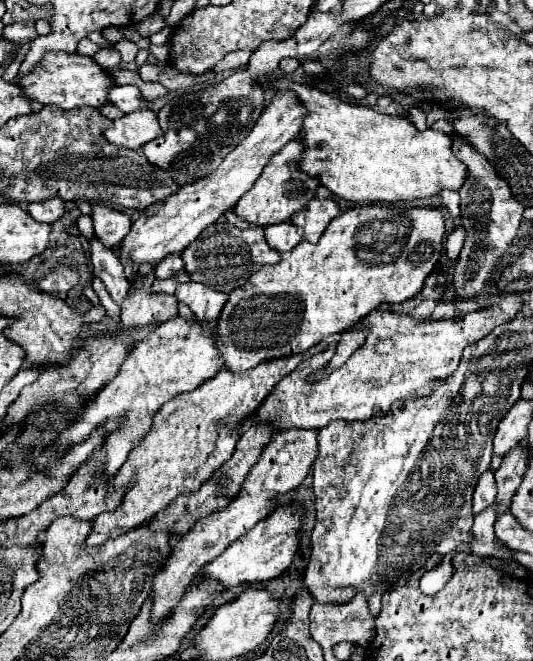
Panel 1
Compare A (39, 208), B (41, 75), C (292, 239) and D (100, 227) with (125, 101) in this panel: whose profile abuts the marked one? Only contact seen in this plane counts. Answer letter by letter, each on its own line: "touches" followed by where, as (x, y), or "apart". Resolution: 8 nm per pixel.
A: apart
B: touches (108, 91)
C: apart
D: apart

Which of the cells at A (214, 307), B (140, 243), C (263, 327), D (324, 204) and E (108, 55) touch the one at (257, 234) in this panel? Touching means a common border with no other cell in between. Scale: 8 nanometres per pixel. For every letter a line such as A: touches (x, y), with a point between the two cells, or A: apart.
A: touches (210, 287)
B: touches (199, 236)
C: touches (256, 270)
D: apart
E: apart

